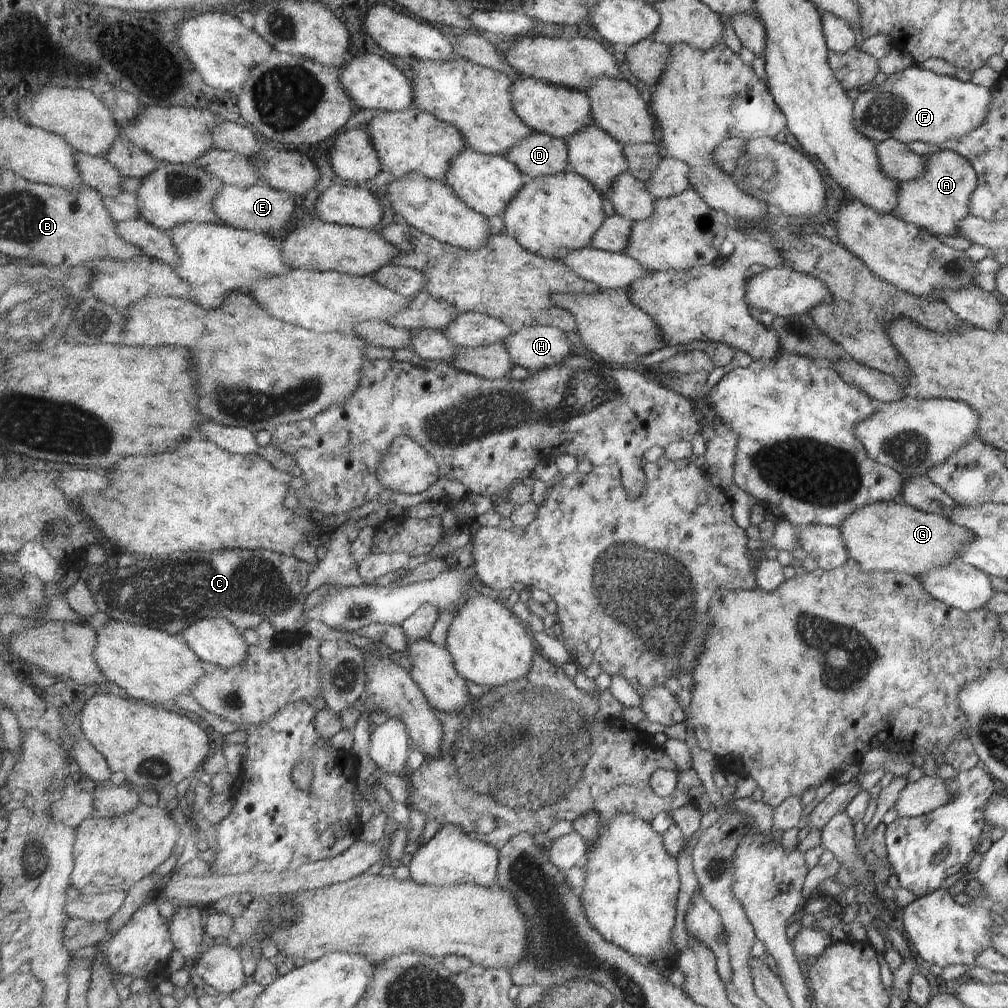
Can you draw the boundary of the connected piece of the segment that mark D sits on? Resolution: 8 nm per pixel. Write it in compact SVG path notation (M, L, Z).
M531 131L531 134L512 146L505 154L528 179L565 172L569 151L565 140Z

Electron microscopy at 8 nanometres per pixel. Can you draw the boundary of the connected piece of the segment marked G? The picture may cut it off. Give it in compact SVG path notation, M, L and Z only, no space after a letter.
M877 501L873 504L866 504L844 516L838 524L838 531L848 558L854 560L862 571L905 573L912 577L923 571L941 565L945 566L947 563L955 561L954 552L960 547L960 544L966 544L972 537L966 528L952 523L945 516L923 512L902 501L899 503Z

